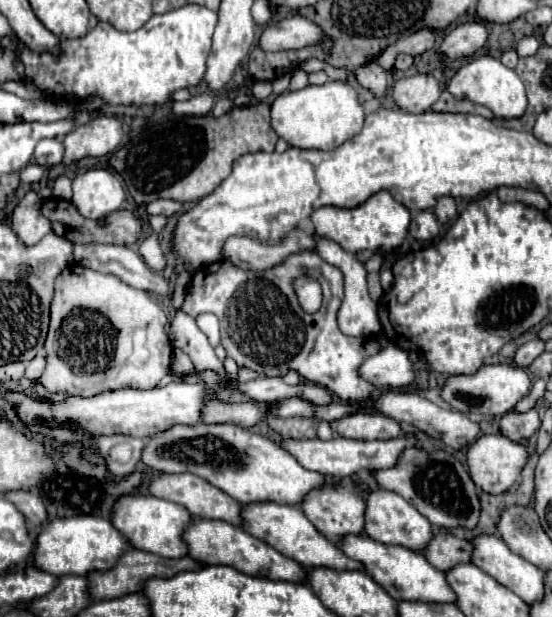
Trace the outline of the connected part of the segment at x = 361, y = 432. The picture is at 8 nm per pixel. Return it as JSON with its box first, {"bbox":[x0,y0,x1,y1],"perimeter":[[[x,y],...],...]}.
{"bbox":[329,412,401,440],"perimeter":[[[355,412],[355,416],[343,416],[343,420],[335,420],[329,426],[339,436],[355,440],[389,440],[401,436],[401,426],[395,420],[371,412]]]}

